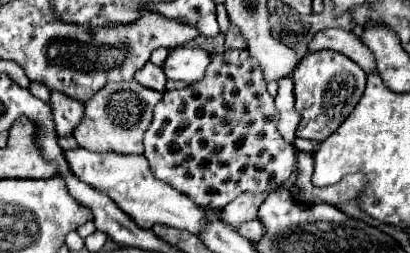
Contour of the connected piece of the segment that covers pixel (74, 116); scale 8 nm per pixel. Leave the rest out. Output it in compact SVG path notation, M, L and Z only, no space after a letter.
M51 92L51 108L53 108L55 124L57 124L57 134L61 138L73 136L73 130L77 128L77 122L81 122L81 118L83 118L85 106L77 100L65 96L65 94Z

